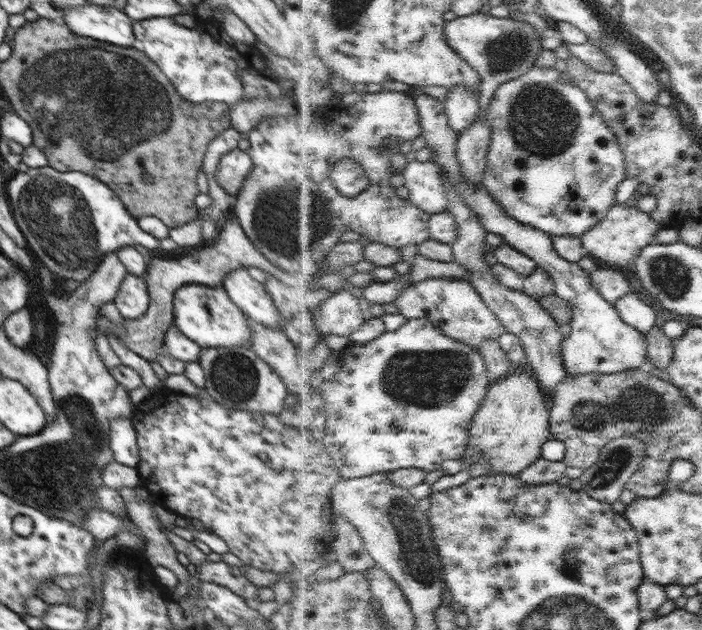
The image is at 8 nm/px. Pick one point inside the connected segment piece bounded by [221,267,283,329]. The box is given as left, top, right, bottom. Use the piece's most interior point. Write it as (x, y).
(251, 296)

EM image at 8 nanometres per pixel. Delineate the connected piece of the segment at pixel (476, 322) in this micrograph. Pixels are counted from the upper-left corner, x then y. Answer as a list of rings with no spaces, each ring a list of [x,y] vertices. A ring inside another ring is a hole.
[[[436,277],[414,283],[404,290],[404,294],[392,304],[391,309],[400,310],[409,319],[429,318],[438,327],[442,327],[446,335],[480,350],[486,339],[500,340],[500,335],[505,332],[502,319],[490,308],[476,285],[466,277]]]

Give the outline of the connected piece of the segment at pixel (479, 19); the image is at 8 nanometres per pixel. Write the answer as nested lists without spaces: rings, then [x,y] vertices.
[[[477,12],[472,16],[458,16],[458,18],[448,22],[448,26],[446,26],[446,34],[448,34],[450,45],[452,45],[454,49],[467,60],[467,62],[472,64],[472,67],[482,75],[484,80],[484,86],[480,96],[479,120],[482,116],[488,115],[490,104],[494,100],[494,95],[496,95],[502,84],[513,81],[530,72],[535,66],[536,60],[540,58],[542,50],[545,48],[544,43],[542,43],[544,36],[534,24],[511,17],[498,18],[498,16],[494,16],[494,14],[484,14],[484,12]]]

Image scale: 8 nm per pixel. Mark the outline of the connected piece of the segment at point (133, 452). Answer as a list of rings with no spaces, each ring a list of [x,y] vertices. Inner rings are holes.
[[[130,419],[111,420],[110,449],[120,464],[136,468],[140,463],[137,432]]]

